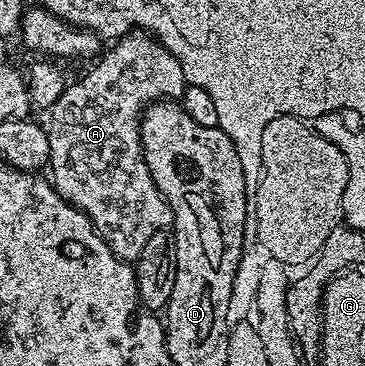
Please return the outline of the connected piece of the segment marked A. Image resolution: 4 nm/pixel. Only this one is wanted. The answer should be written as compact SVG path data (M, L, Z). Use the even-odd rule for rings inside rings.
M130 31L96 58L86 71L85 77L66 84L63 95L55 99L48 109L47 128L49 131L49 163L53 187L65 201L70 201L76 209L83 211L93 224L95 232L105 240L107 247L116 257L130 263L136 262L143 246L155 231L169 229L173 224L173 212L166 203L165 196L155 187L151 171L145 162L145 152L141 146L141 114L154 101L180 99L184 95L187 82L183 67L167 47L157 42L148 31Z

